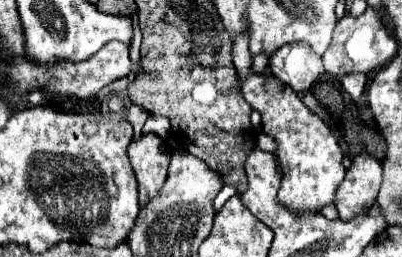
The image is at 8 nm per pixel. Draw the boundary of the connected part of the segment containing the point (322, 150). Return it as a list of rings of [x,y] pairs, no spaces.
[[[238,36],[234,40],[232,58],[238,74],[244,74],[246,80],[242,84],[242,96],[251,108],[262,112],[262,130],[278,142],[276,158],[282,168],[282,188],[278,192],[278,200],[288,204],[292,210],[312,210],[318,212],[322,206],[334,200],[334,192],[344,178],[342,166],[342,150],[332,136],[330,128],[310,112],[292,88],[282,84],[278,78],[262,80],[262,74],[250,74],[252,56],[246,52],[246,40]]]

